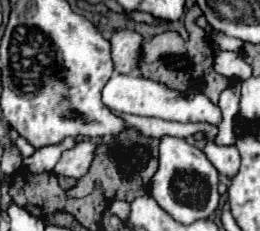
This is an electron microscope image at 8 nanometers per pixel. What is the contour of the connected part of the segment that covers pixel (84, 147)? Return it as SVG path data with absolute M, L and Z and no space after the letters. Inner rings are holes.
M82 140L72 150L64 150L58 164L54 166L56 176L68 176L68 178L76 178L76 180L82 178L92 164L94 148L96 148L94 142Z

